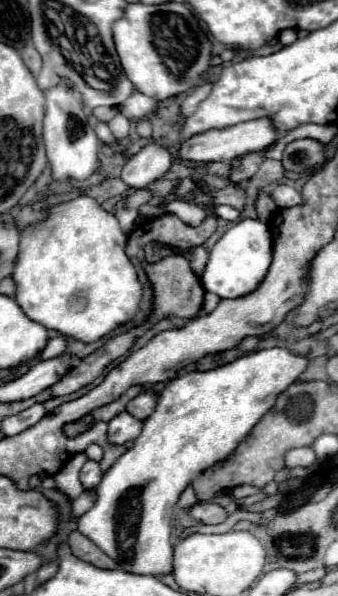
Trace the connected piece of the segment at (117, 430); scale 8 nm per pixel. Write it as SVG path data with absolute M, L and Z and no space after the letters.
M125 411L109 421L109 431L107 431L109 443L123 445L127 441L133 441L141 433L141 427L143 427L143 423Z

